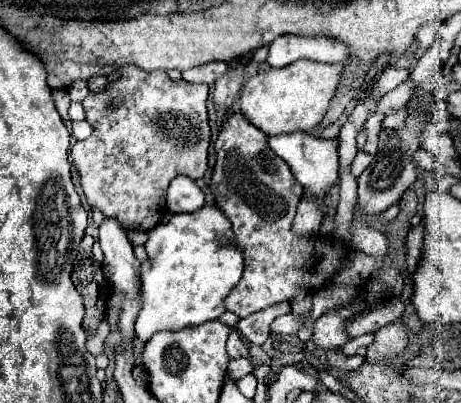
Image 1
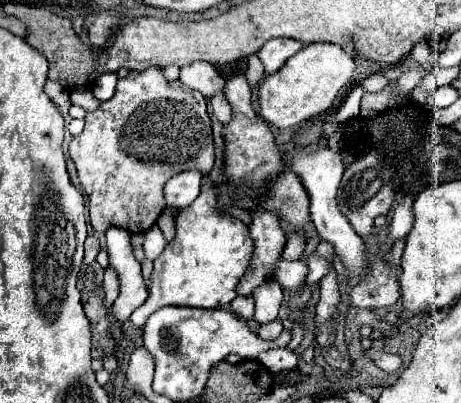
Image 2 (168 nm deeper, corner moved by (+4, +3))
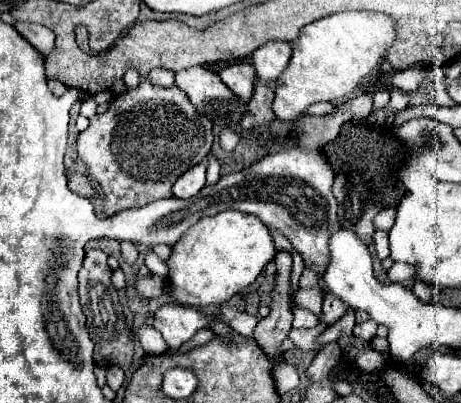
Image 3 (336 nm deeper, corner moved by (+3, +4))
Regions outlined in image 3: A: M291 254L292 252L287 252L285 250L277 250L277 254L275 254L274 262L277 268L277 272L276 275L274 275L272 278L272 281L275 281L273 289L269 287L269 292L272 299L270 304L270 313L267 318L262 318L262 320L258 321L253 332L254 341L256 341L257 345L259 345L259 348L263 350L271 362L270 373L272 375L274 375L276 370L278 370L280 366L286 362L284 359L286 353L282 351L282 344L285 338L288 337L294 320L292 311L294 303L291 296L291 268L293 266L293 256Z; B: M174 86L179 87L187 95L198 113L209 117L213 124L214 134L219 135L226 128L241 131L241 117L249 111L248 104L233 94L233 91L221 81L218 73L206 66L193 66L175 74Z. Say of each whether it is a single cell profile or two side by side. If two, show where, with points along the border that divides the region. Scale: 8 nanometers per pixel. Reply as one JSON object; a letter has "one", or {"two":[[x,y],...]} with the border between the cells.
{"A":"one","B":"one"}

